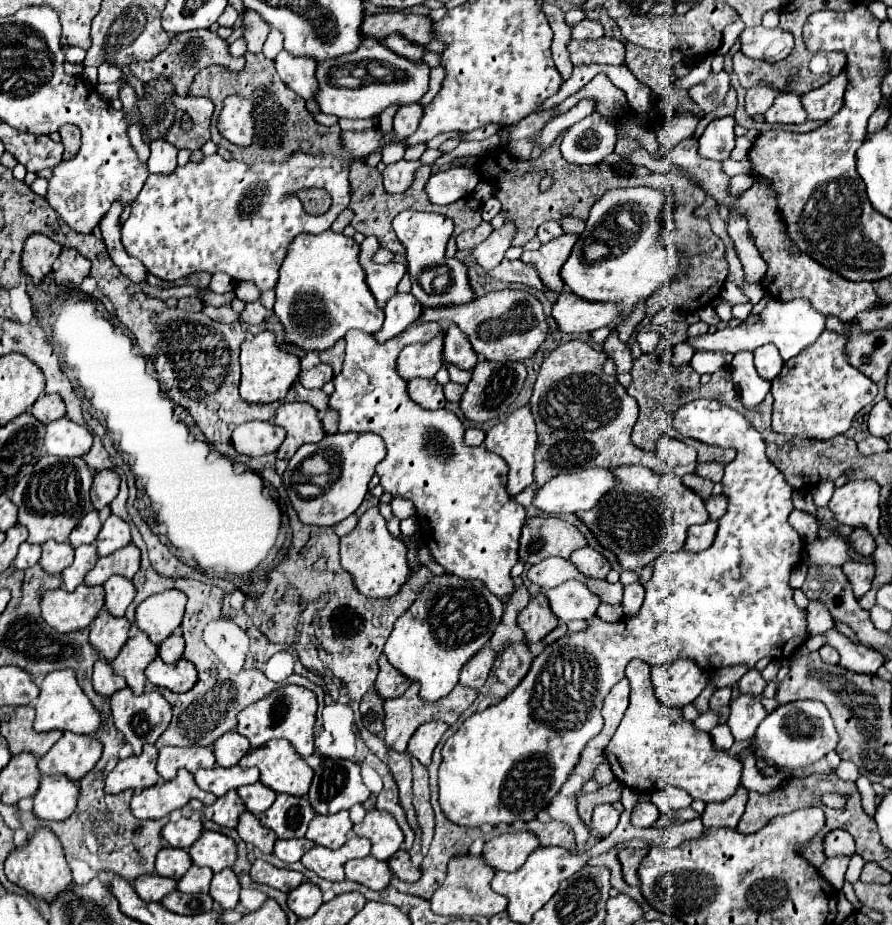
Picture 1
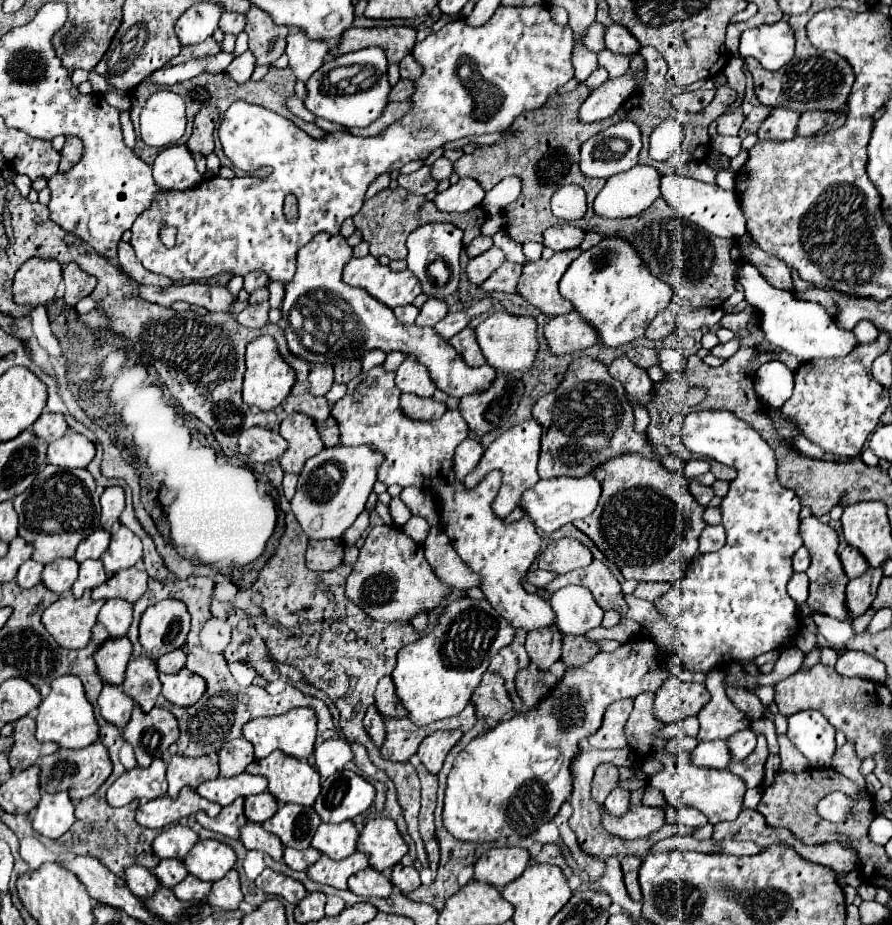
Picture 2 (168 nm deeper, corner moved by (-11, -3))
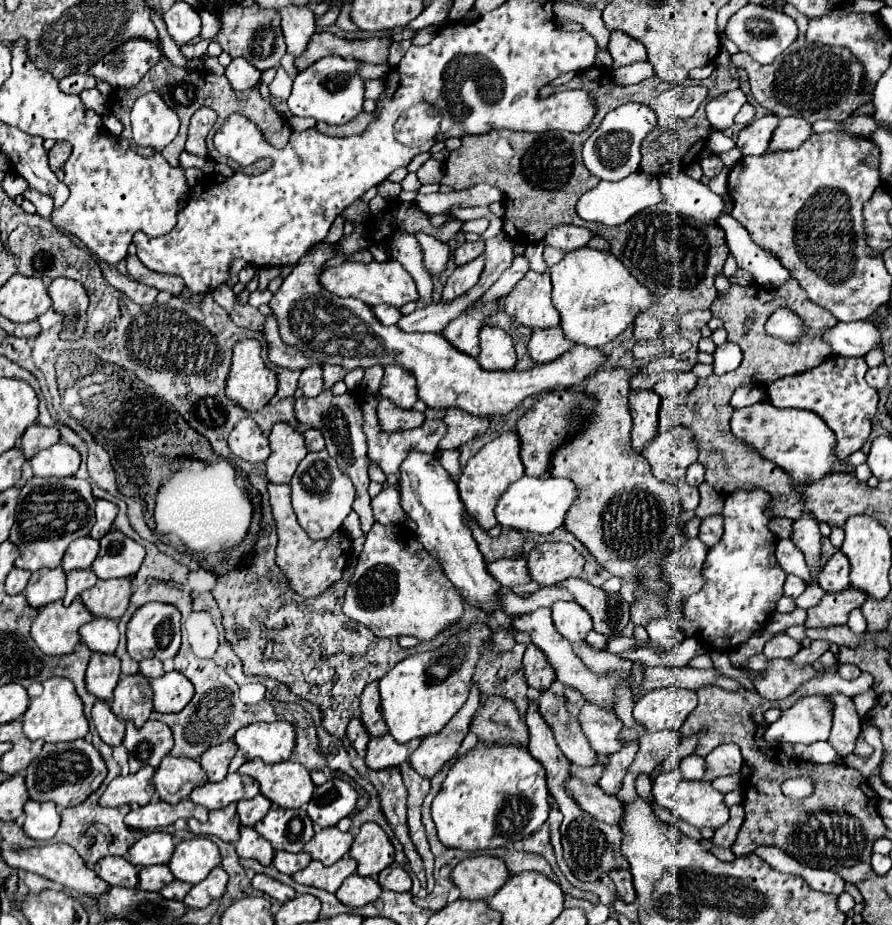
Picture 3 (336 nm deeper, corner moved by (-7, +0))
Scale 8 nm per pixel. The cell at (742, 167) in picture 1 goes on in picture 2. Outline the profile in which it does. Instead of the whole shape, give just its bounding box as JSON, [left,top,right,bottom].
[717,169,735,189]

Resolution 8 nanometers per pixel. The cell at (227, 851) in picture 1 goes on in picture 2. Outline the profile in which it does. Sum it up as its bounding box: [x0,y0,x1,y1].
[183,839,237,881]

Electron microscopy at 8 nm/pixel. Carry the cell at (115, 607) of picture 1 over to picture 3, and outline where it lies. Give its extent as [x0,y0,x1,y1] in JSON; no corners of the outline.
[81,618,119,654]

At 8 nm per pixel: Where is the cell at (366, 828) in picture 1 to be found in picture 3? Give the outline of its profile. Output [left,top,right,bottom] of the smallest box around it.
[349,822,395,878]

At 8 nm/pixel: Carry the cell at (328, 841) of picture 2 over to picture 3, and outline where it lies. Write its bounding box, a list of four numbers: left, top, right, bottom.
[303,826,353,866]

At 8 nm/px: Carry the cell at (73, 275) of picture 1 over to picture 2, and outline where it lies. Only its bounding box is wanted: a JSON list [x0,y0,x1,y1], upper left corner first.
[63,263,95,305]

